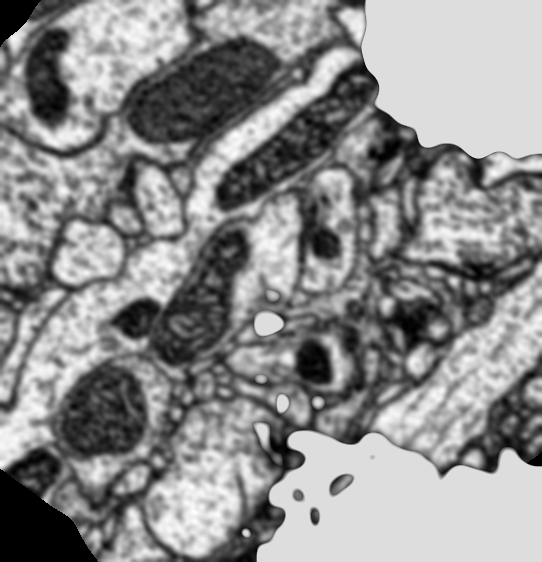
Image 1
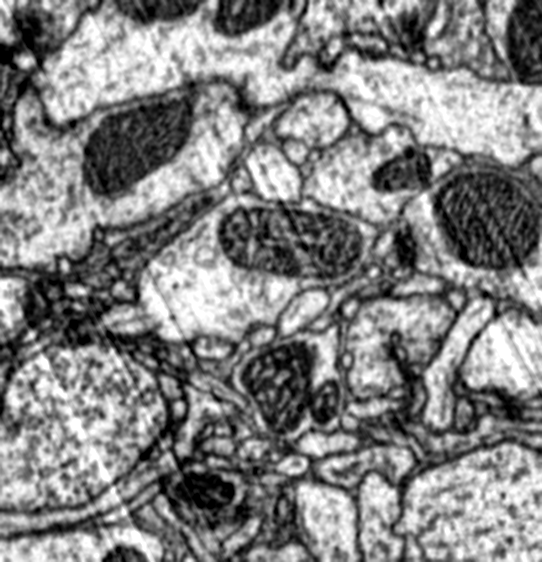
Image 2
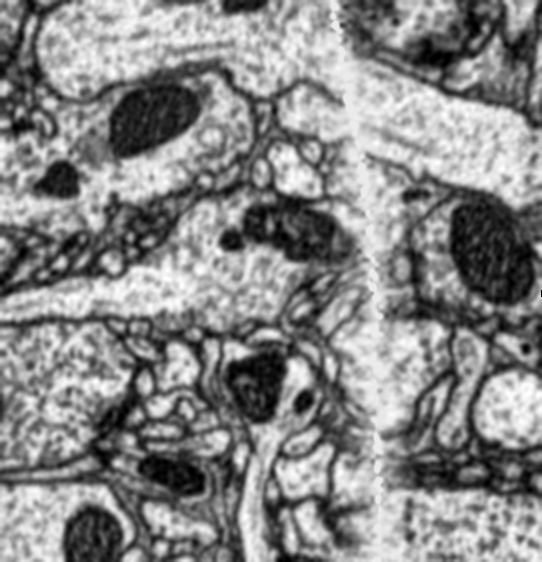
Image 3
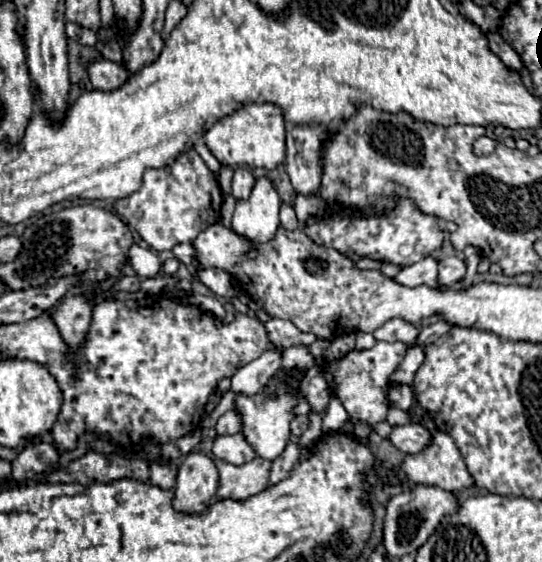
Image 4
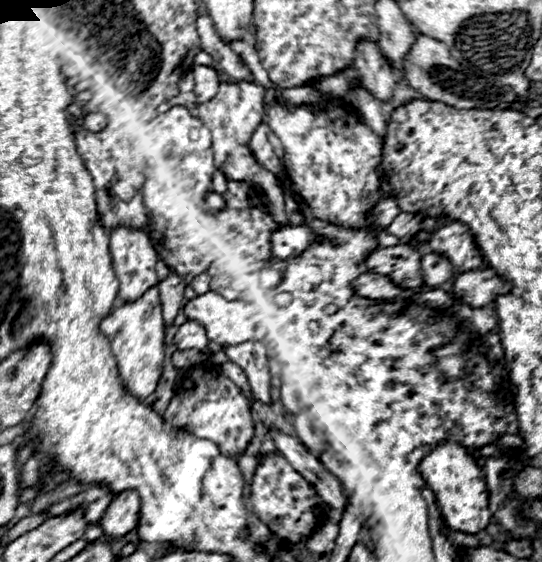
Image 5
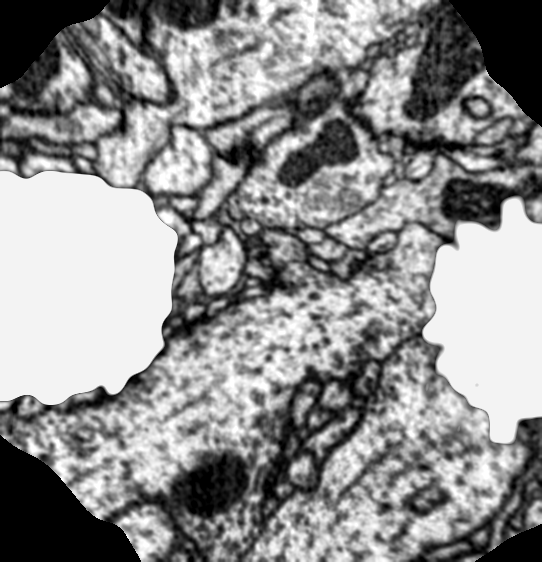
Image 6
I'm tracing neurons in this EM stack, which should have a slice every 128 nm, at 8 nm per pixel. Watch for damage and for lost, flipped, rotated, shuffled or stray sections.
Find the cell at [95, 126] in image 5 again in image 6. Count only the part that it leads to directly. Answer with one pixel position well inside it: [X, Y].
[324, 173]

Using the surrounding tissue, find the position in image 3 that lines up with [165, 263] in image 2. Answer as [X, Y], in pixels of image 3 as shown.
[171, 239]

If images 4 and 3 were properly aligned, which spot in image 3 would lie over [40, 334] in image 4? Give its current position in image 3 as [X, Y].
[498, 348]

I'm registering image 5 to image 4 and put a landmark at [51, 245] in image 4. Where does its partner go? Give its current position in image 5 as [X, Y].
[312, 522]

